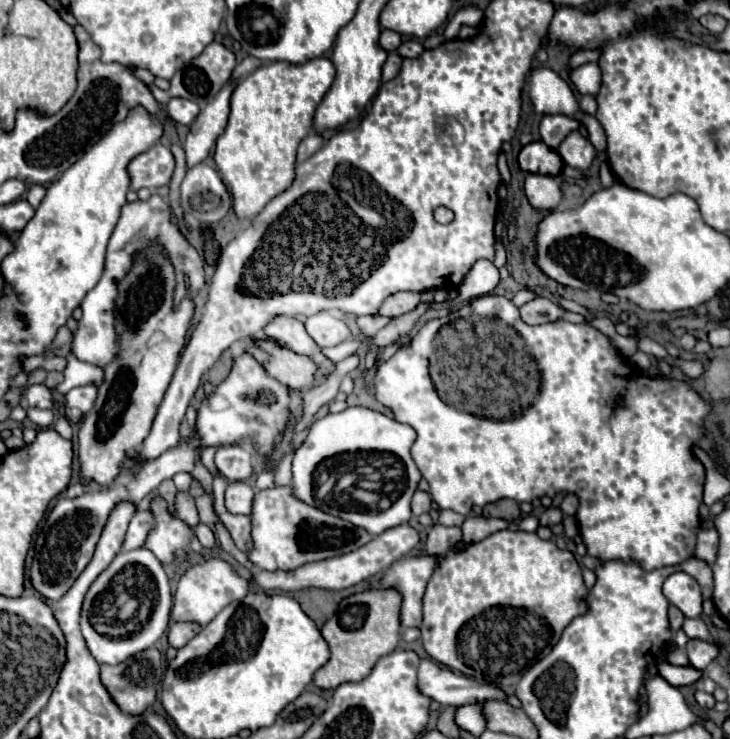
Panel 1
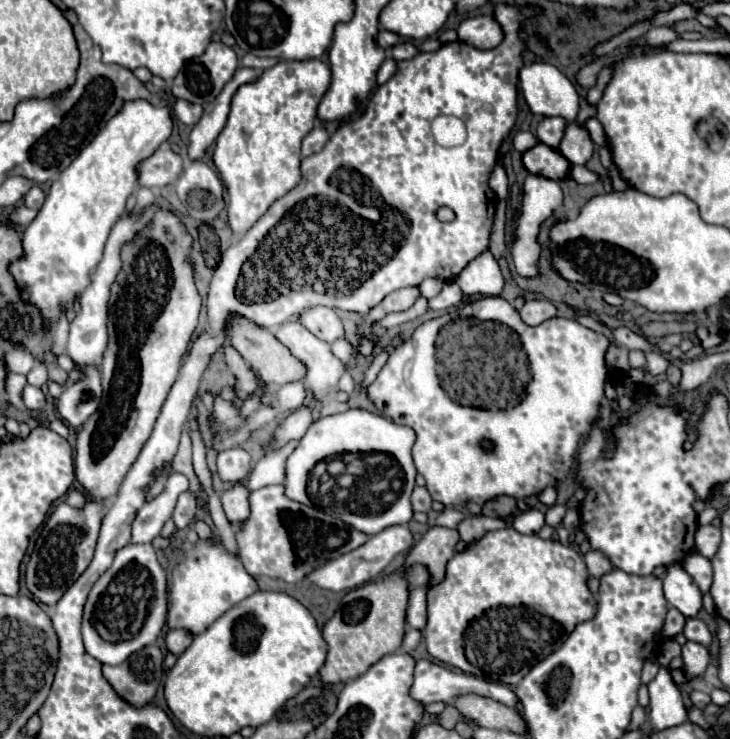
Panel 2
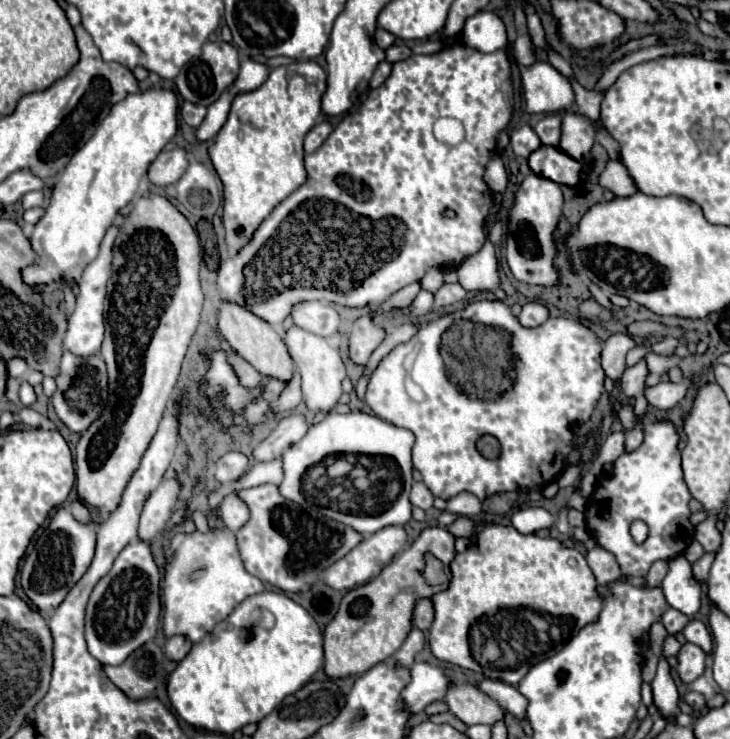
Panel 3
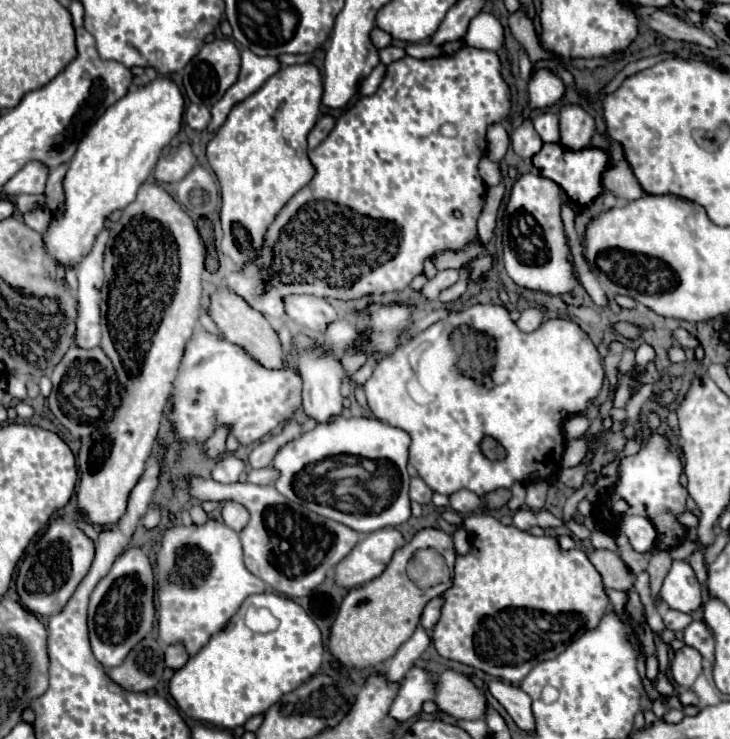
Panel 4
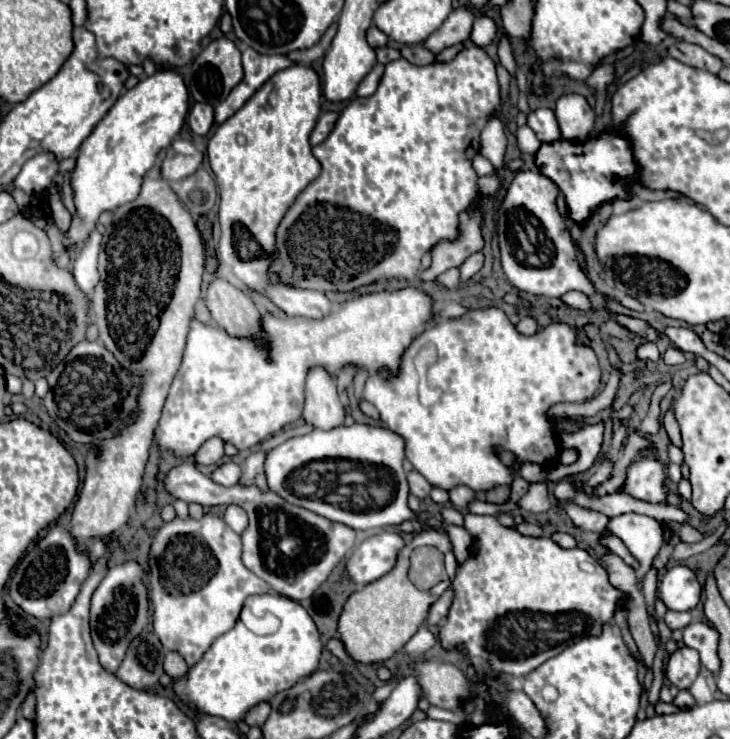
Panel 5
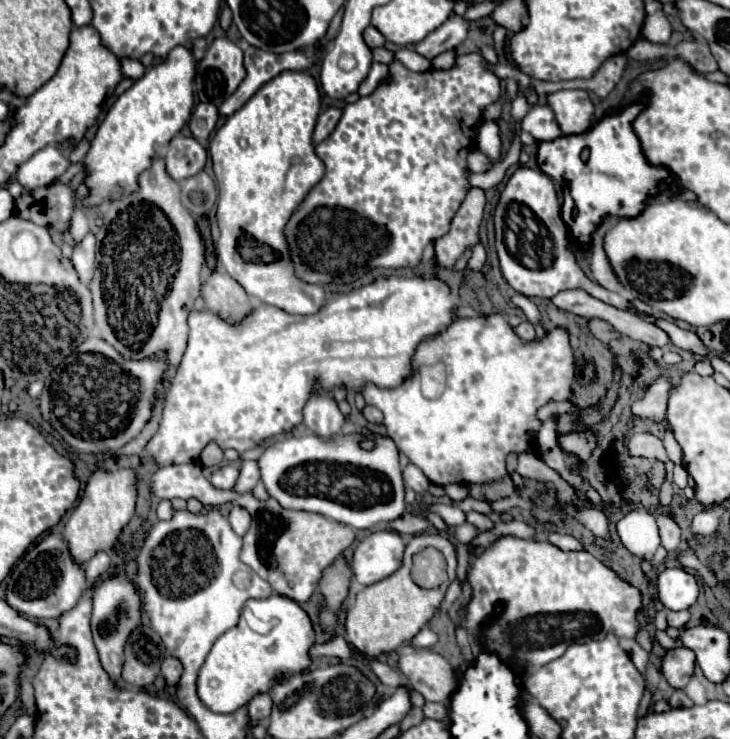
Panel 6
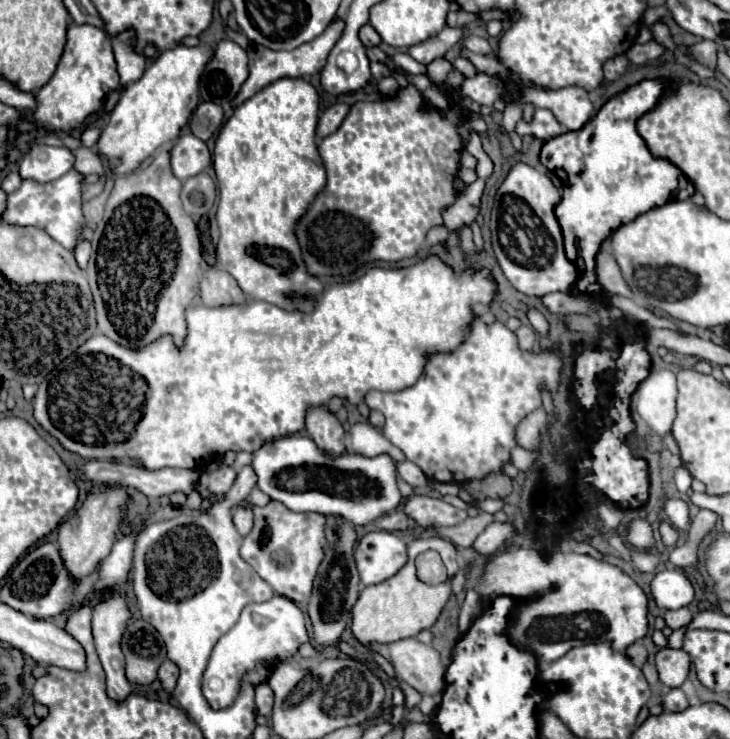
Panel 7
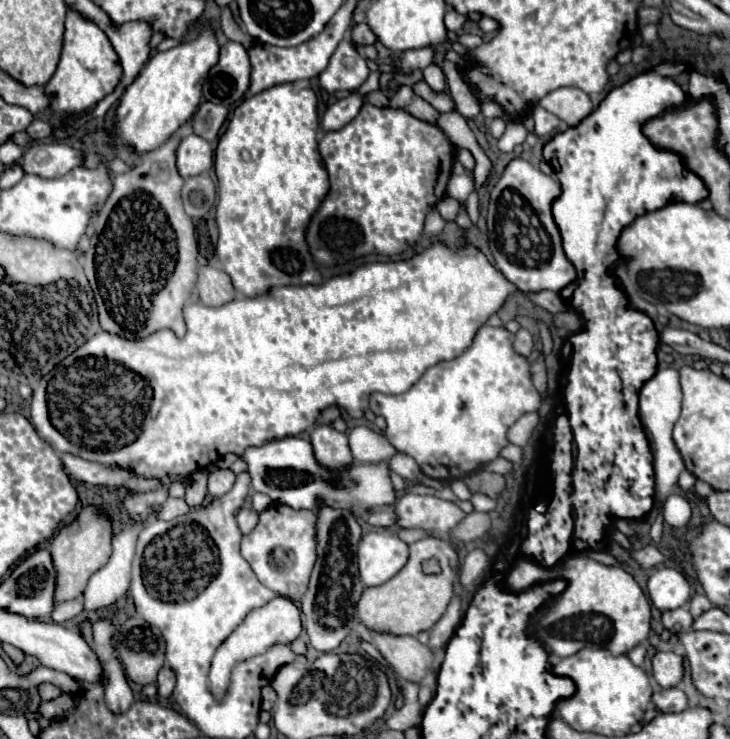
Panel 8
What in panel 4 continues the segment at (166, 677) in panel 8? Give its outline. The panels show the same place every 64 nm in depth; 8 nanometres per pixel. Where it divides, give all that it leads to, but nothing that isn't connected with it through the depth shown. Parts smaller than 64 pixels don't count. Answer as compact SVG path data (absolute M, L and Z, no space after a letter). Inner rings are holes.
M174 644L174 646L166 648L166 658L164 660L166 660L166 666L176 672L176 670L184 668L184 664L188 662L188 652L184 650L184 646Z

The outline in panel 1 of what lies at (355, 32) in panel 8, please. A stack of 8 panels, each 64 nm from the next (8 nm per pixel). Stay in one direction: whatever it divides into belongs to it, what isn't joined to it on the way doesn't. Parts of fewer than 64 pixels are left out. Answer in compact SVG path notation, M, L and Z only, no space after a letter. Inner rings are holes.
M382 30L382 34L380 34L380 46L386 52L394 52L400 46L400 42L402 42L400 34L396 34L394 30Z

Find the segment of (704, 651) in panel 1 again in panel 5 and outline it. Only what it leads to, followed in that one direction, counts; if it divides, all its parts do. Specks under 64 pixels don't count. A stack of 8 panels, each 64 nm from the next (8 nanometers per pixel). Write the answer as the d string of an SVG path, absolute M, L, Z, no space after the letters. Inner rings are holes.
M682 646L674 654L670 654L666 664L666 676L670 684L674 684L676 688L688 688L698 676L698 670L700 670L700 658L696 650L688 646Z

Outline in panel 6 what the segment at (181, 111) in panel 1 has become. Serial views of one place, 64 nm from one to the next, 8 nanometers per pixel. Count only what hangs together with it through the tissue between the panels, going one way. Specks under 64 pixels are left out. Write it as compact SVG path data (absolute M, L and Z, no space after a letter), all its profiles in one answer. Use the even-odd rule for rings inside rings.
M208 102L208 104L198 104L198 106L194 108L188 126L190 126L194 138L198 138L198 140L204 142L204 140L208 140L210 134L214 132L218 120L220 120L218 108Z

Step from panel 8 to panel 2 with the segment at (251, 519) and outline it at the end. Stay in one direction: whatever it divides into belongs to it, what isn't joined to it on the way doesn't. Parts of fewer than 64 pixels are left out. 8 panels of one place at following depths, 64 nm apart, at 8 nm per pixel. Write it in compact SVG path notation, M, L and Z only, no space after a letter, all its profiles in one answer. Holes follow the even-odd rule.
M238 484L234 486L232 490L224 492L222 494L222 506L224 506L224 512L226 512L226 518L232 526L240 526L248 520L250 516L250 506L248 506L248 490Z

